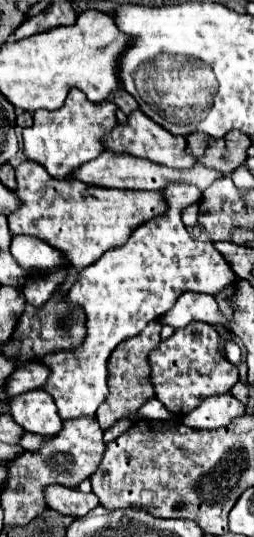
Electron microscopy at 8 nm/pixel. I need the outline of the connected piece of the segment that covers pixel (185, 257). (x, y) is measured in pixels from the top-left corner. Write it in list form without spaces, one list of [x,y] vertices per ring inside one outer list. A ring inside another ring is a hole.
[[[181,182],[169,184],[159,192],[167,202],[165,214],[149,222],[143,222],[141,226],[137,226],[137,230],[133,230],[125,246],[107,250],[97,262],[83,268],[77,282],[69,290],[69,302],[85,310],[85,342],[81,342],[81,346],[73,346],[73,350],[59,350],[57,354],[49,354],[49,358],[41,358],[41,362],[51,370],[43,390],[53,396],[59,408],[59,416],[63,420],[79,416],[95,416],[97,406],[107,396],[107,358],[119,342],[137,336],[151,320],[159,320],[161,316],[165,316],[183,292],[215,294],[235,282],[235,272],[231,270],[229,262],[215,250],[215,246],[193,240],[185,224],[181,222],[183,208],[199,202],[201,190],[197,190],[197,186],[193,184]]]

